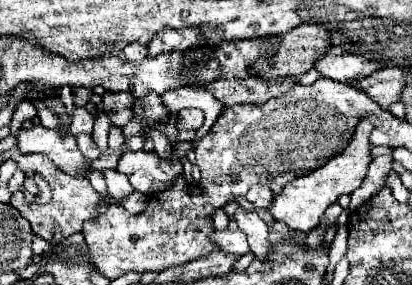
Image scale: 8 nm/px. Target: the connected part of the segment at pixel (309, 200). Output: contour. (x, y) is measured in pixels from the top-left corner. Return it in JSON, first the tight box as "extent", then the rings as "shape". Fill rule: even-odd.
{"extent":[266,118,372,232],"shape":[[[366,118],[360,120],[352,142],[346,146],[346,150],[342,154],[328,160],[328,164],[324,164],[316,172],[310,172],[308,176],[300,176],[300,178],[288,182],[280,194],[274,194],[272,204],[266,208],[272,214],[274,222],[284,222],[292,232],[310,232],[318,226],[324,210],[330,204],[334,204],[338,200],[338,196],[352,194],[356,188],[360,188],[360,184],[364,182],[364,176],[368,172],[370,160],[372,160],[370,142],[368,142],[370,132],[372,132],[370,120],[366,120]]]}

